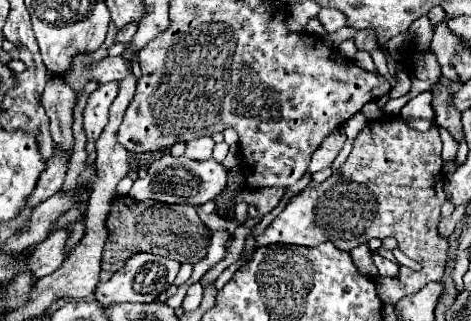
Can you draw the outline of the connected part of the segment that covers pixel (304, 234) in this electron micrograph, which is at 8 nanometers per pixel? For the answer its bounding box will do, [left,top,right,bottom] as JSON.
[255,117,449,305]

